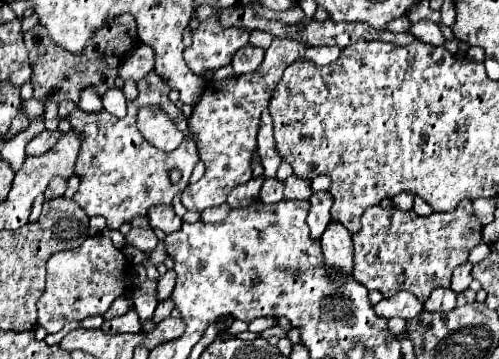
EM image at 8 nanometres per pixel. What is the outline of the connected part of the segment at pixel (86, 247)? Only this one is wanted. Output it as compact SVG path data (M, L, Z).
M108 236L86 238L76 250L64 250L48 260L46 290L38 300L38 326L48 332L60 332L64 324L72 320L84 320L86 316L102 316L112 302L128 290L130 260L120 248L112 244Z

